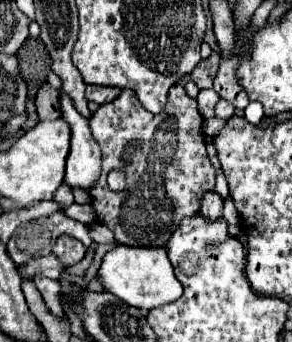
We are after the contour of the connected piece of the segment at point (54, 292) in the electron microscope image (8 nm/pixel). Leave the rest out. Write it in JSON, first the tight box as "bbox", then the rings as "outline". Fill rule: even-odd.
{"bbox":[34,275,64,315],"outline":[[[36,275],[34,277],[34,283],[40,291],[40,295],[44,297],[46,301],[46,307],[54,313],[54,315],[64,315],[64,309],[62,309],[62,303],[60,303],[60,281],[52,281],[44,275]]]}

